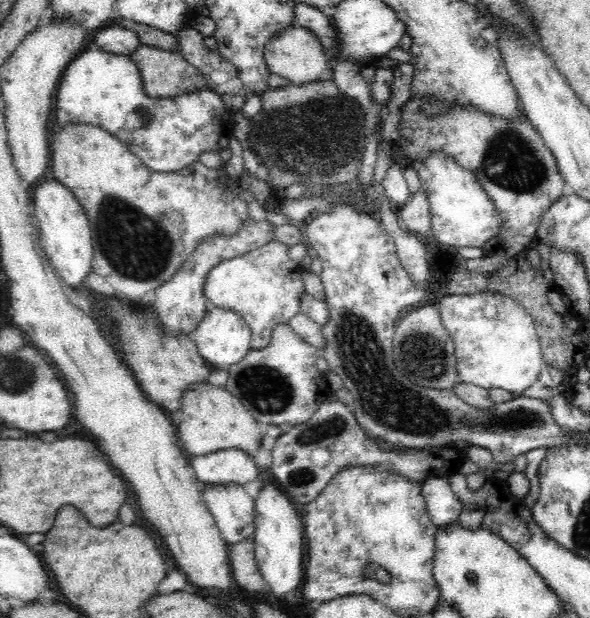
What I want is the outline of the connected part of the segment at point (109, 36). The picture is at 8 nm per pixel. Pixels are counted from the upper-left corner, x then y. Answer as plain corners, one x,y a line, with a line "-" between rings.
112,25
112,28
106,27
106,30
98,32
94,36
94,44
96,48
110,54
128,55
142,45
135,32
118,25

